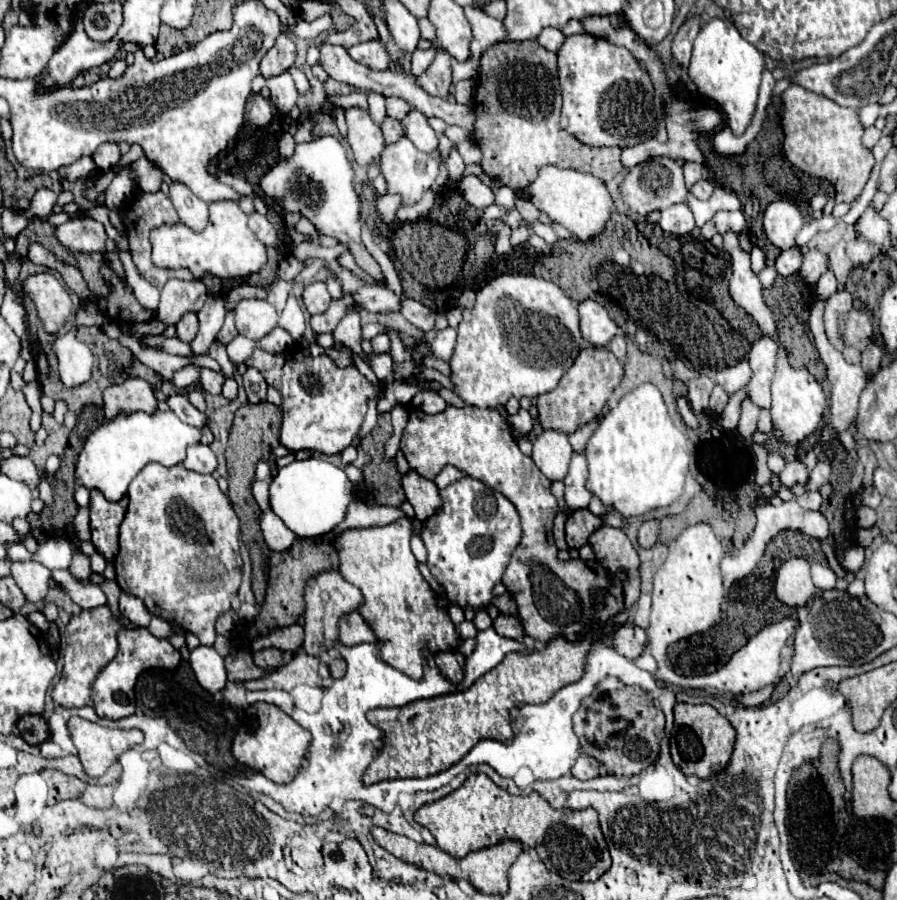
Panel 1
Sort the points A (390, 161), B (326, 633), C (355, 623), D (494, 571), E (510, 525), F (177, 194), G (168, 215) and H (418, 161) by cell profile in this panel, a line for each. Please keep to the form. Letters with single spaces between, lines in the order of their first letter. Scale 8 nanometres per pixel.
A H
B
C
D E
F
G

